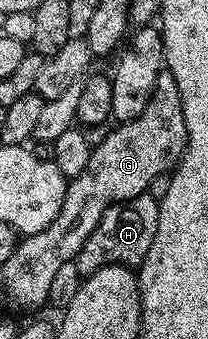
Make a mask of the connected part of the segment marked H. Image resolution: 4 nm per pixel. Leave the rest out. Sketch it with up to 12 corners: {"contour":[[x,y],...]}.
{"contour":[[150,194],[104,210],[73,260],[85,278],[141,265],[156,238]]}

